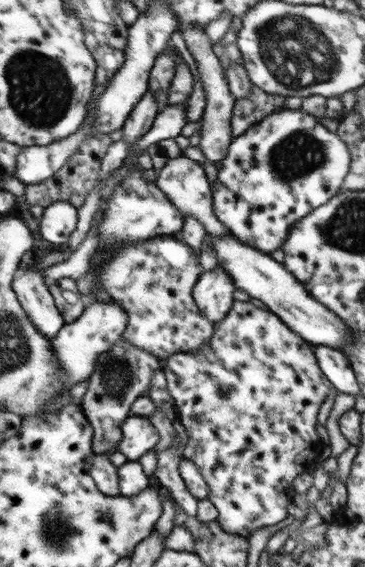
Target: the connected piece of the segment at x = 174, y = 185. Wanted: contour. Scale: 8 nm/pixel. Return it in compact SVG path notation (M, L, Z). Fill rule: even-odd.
M182 156L171 159L165 166L157 170L157 179L154 183L166 193L171 203L174 203L179 211L182 211L186 216L195 216L205 226L205 231L208 234L219 237L219 235L228 233L221 220L218 219L218 215L213 215L213 209L211 209L212 189L209 189L209 181L205 177L202 164Z

